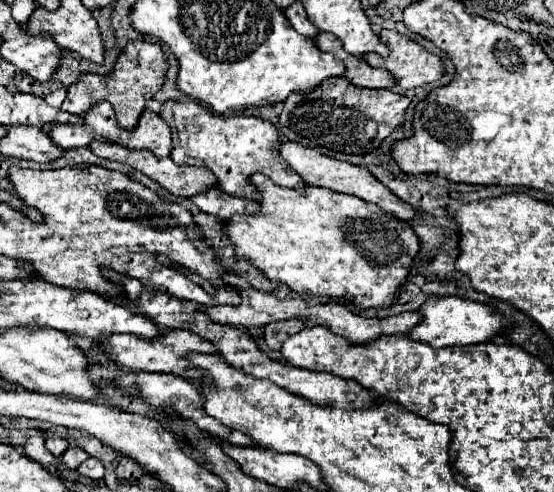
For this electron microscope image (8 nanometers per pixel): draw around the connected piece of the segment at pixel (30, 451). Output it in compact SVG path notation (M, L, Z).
M40 436L28 438L28 442L24 446L24 452L30 460L34 460L34 462L46 466L46 468L56 468L58 466L58 460L52 454L48 454L48 450L44 448L44 438L40 438Z

